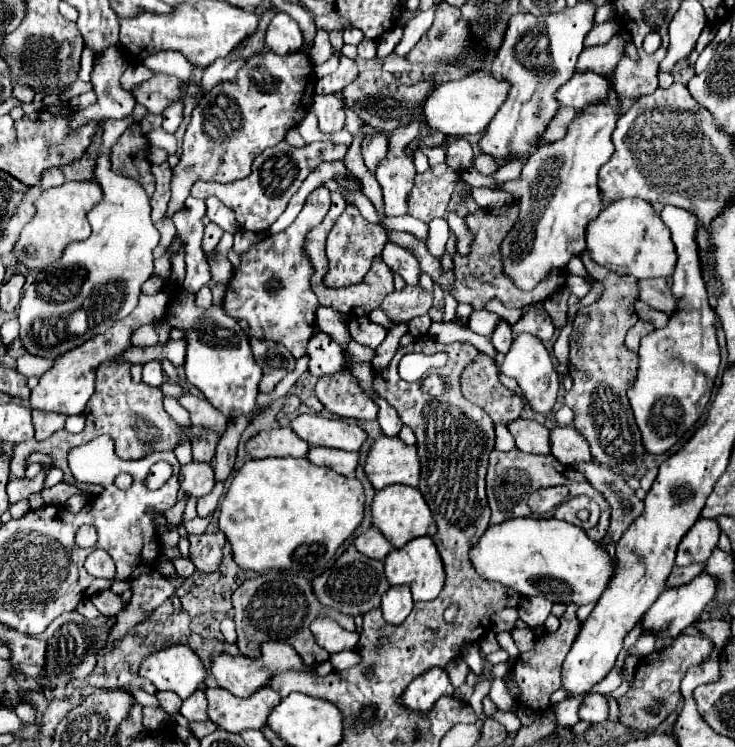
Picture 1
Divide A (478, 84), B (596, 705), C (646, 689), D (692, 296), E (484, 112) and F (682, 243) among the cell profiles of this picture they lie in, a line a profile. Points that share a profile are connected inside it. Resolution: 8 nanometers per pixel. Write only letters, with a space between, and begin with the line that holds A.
A E
B
C
D F

